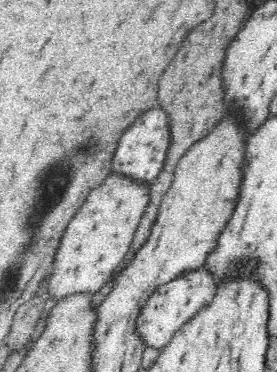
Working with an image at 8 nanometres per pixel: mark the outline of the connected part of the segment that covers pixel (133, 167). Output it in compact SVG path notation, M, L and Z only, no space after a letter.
M150 109L138 117L138 121L124 131L112 159L112 175L126 179L129 183L148 185L160 173L168 150L168 122L162 109Z

